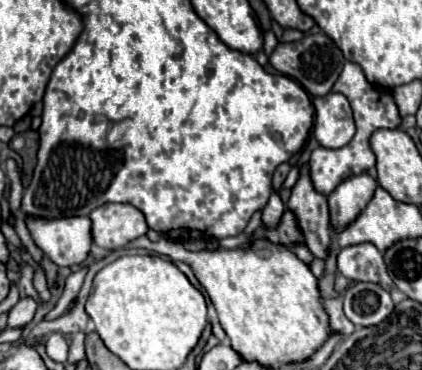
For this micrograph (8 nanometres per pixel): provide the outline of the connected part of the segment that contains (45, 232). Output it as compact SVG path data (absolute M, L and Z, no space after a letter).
M27 219L27 227L37 247L57 265L75 267L81 265L91 251L91 219Z

